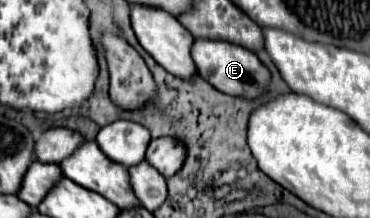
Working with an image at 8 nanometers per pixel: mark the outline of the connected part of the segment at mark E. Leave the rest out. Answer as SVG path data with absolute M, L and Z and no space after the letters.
M195 38L191 46L191 58L197 66L197 72L203 80L225 94L245 94L245 98L255 98L265 92L269 84L269 70L259 62L259 58L237 44L225 40L209 40L209 38Z

